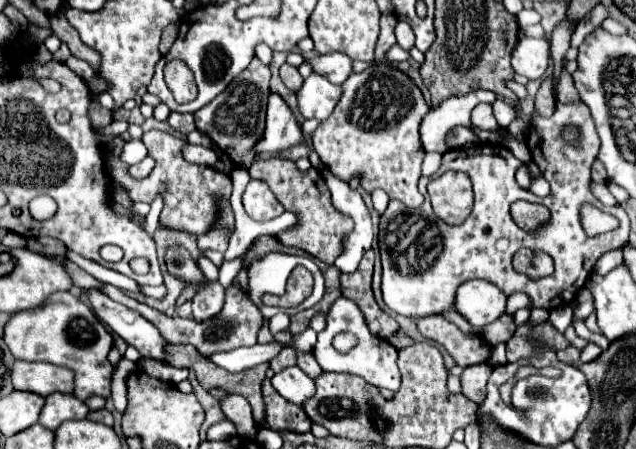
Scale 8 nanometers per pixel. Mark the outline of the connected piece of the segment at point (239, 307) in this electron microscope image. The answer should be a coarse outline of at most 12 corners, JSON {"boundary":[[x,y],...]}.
{"boundary":[[104,284],[140,312],[170,344],[202,354],[256,344],[256,304],[226,288],[222,312],[198,322],[166,316]]}

